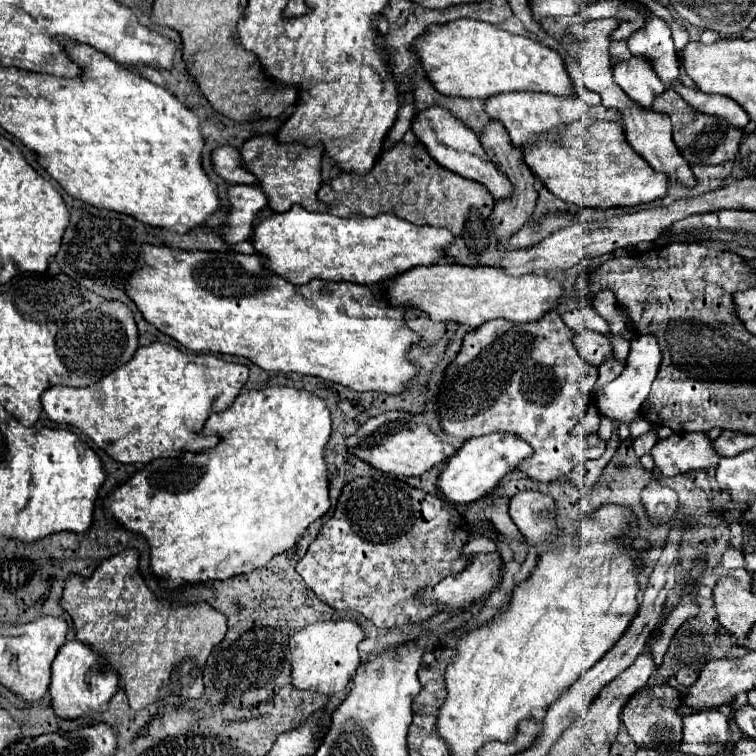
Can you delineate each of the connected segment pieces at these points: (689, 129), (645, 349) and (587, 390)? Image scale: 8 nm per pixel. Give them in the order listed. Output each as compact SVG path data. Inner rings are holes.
M667 88L661 96L655 98L653 110L671 116L675 146L679 148L679 152L691 166L693 164L721 164L721 162L729 162L735 158L735 154L739 150L741 130L729 126L727 122L723 122L715 116L707 116L707 114L693 110L673 88Z
M653 336L633 338L631 352L629 352L629 364L625 366L623 374L619 378L615 378L613 382L593 390L593 402L599 410L599 414L605 418L611 418L615 422L623 422L623 424L629 424L633 418L637 418L641 414L641 404L647 398L651 384L657 376L659 364L661 364L661 350L657 346L657 340Z
M561 318L515 324L489 320L463 338L455 360L445 368L437 396L437 414L445 434L469 440L491 432L513 432L531 444L533 454L517 470L537 482L567 476L577 464L599 458L605 442L595 434L577 438L571 430L579 424L591 402L597 370L569 344L569 328Z

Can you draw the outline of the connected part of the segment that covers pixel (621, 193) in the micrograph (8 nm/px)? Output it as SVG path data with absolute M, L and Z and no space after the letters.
M579 120L563 128L563 132L551 132L551 136L543 136L543 140L535 140L535 144L523 146L527 166L539 176L539 180L549 188L553 196L563 202L571 202L577 206L587 206L595 210L609 208L625 208L633 204L651 202L667 192L669 178L661 172L655 172L625 140L623 126L617 122L605 120Z

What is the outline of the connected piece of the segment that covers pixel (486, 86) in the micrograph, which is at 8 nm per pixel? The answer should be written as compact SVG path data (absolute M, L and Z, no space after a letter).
M451 20L451 24L431 24L413 50L425 70L427 80L439 94L463 98L487 98L501 92L549 92L569 96L571 78L561 56L525 36L515 36L493 24L479 20Z

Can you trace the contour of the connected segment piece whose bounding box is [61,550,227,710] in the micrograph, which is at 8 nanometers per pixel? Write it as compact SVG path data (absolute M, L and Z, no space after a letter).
M123 550L113 558L105 560L91 578L69 576L65 582L61 608L71 616L75 626L75 636L79 642L91 646L101 654L113 670L117 670L121 686L129 698L133 710L143 710L145 706L167 696L199 698L203 694L203 666L209 652L223 640L227 632L227 618L205 602L199 606L181 606L171 608L149 590L145 580L137 570L137 552Z

